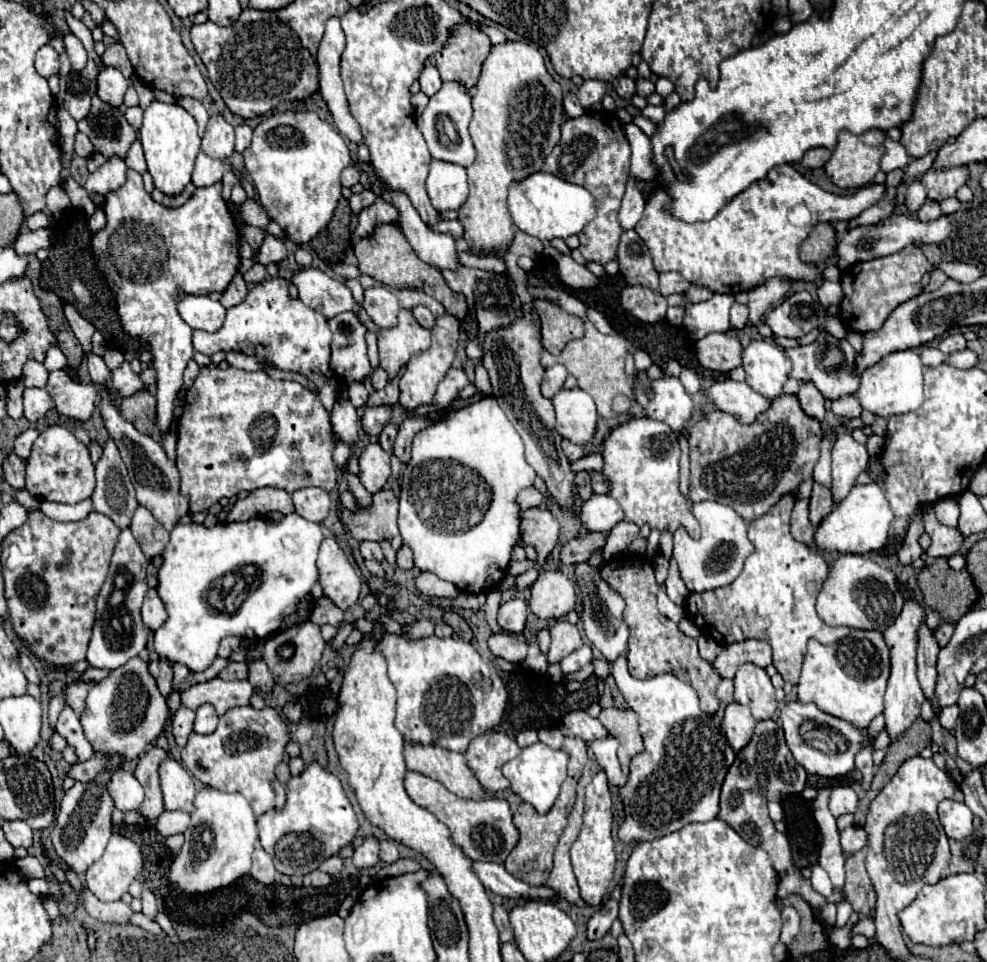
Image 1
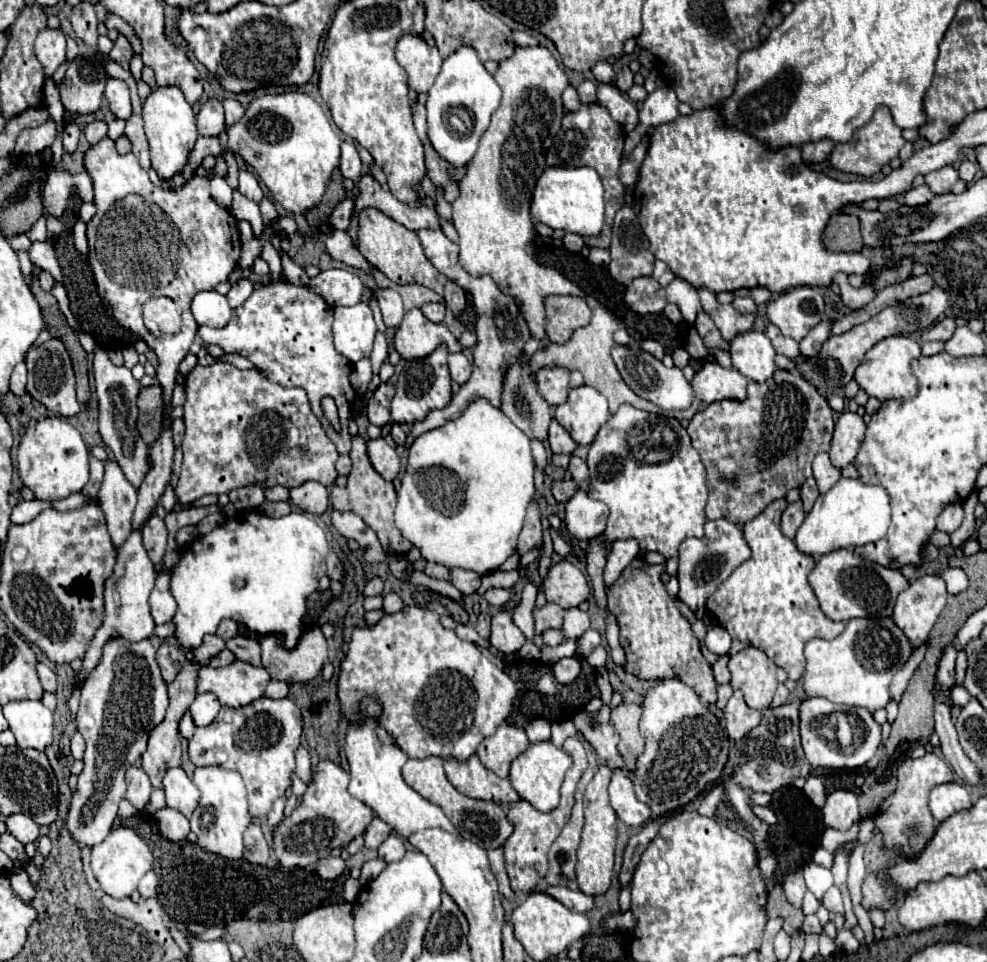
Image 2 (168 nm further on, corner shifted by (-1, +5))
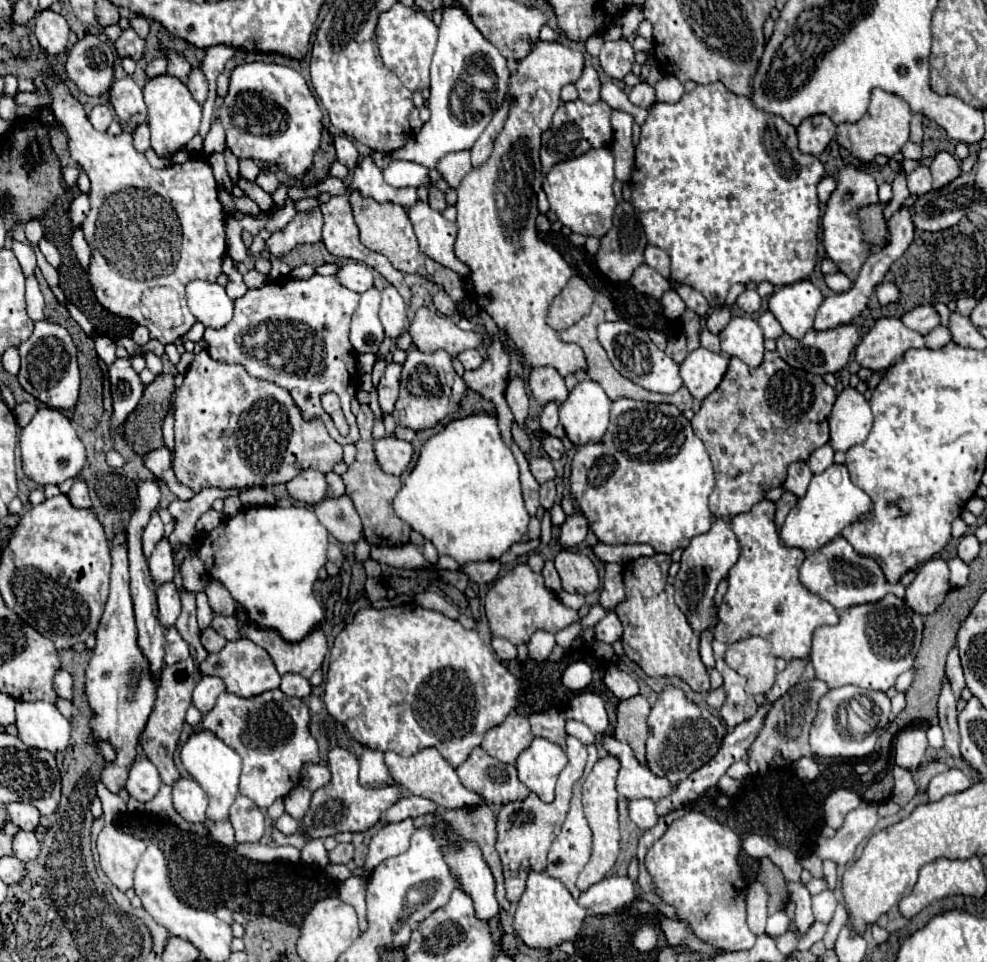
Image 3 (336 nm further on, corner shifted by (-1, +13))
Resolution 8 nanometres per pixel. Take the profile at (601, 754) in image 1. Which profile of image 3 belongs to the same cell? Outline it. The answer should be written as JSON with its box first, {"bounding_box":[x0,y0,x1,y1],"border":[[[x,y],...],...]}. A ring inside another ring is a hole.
{"bounding_box":[627,799,659,831],"border":[[[631,799],[631,801],[627,801],[627,809],[629,809],[631,821],[639,829],[647,831],[657,825],[659,817],[655,815],[655,801],[653,799]]]}

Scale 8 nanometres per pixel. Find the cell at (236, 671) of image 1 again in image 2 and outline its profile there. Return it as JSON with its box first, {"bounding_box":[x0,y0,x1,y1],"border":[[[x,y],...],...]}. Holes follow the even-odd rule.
{"bounding_box":[209,649,235,667],"border":[[[223,649],[217,657],[211,657],[211,659],[209,659],[209,665],[211,665],[211,667],[225,667],[225,665],[229,665],[231,661],[235,661],[235,655],[233,655],[229,649]]]}

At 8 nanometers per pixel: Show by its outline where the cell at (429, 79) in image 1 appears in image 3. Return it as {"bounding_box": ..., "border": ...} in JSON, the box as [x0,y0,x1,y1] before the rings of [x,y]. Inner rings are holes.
{"bounding_box":[377,3,437,91],"border":[[[395,3],[387,13],[381,13],[379,17],[377,43],[383,63],[395,71],[407,89],[421,91],[429,87],[429,65],[437,43],[437,27],[427,13]]]}

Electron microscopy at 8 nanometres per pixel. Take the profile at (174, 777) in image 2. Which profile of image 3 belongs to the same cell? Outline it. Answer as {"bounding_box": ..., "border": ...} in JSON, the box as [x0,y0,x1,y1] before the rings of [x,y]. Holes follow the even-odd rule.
{"bounding_box":[173,777,209,823],"border":[[[179,777],[173,783],[173,807],[185,821],[189,823],[205,821],[207,803],[209,803],[209,797],[195,779]]]}

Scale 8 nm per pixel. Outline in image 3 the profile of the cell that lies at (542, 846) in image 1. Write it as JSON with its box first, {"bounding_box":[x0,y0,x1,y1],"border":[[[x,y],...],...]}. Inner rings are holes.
{"bounding_box":[497,735,587,903],"border":[[[569,735],[567,737],[567,757],[569,757],[569,763],[559,775],[557,793],[555,793],[553,803],[543,803],[539,801],[535,793],[529,793],[525,801],[513,801],[513,803],[503,805],[497,815],[497,853],[503,863],[505,889],[507,889],[507,899],[511,903],[519,901],[519,897],[523,895],[527,875],[531,871],[543,871],[547,867],[547,851],[553,839],[559,835],[559,829],[567,817],[573,783],[583,775],[583,769],[585,769],[587,747],[577,737]]]}

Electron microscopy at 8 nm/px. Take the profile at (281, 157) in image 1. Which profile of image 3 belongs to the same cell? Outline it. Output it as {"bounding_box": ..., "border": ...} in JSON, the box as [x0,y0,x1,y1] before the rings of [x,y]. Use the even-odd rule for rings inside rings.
{"bounding_box":[219,63,323,179],"border":[[[249,63],[235,67],[231,73],[231,85],[229,93],[223,99],[223,107],[219,113],[219,119],[227,133],[227,145],[231,153],[235,153],[239,159],[257,159],[265,163],[277,165],[281,171],[285,171],[293,179],[301,179],[311,167],[313,157],[321,147],[321,131],[323,131],[323,113],[321,107],[307,87],[301,73],[295,69],[275,65],[275,63]]]}

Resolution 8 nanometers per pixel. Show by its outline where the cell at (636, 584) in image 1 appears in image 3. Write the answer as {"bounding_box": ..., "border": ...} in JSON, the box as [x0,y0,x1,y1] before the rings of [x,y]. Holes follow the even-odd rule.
{"bounding_box":[615,553,709,691],"border":[[[655,553],[653,557],[639,557],[625,565],[625,601],[615,607],[623,623],[623,649],[625,655],[637,663],[649,677],[679,677],[693,691],[709,691],[709,673],[699,657],[699,637],[691,629],[683,611],[675,605],[675,589],[667,583],[671,555]]]}

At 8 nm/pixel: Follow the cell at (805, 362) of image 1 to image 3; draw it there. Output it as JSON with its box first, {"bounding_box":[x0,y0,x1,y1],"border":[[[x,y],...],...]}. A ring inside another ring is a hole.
{"bounding_box":[759,311,783,339],"border":[[[765,311],[761,317],[759,317],[759,325],[765,333],[767,339],[779,339],[783,335],[783,327],[779,325],[779,321],[773,317],[771,311]]]}

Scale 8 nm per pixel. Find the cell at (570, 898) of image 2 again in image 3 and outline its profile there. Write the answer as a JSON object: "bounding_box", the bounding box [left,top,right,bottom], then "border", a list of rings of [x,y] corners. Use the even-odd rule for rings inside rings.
{"bounding_box":[577,877,641,915],"border":[[[605,877],[603,881],[591,885],[577,899],[591,915],[609,915],[619,907],[641,899],[637,895],[637,883],[629,877]]]}

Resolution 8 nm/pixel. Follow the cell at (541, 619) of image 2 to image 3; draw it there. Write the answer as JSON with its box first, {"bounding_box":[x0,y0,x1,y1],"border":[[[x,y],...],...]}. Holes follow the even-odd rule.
{"bounding_box":[485,565,579,645],"border":[[[517,565],[507,575],[495,581],[485,597],[485,613],[491,633],[495,637],[509,639],[513,645],[529,641],[531,635],[539,629],[557,633],[559,629],[579,621],[577,611],[565,607],[555,593],[547,591],[543,585],[543,577],[539,573],[533,573],[527,565]]]}

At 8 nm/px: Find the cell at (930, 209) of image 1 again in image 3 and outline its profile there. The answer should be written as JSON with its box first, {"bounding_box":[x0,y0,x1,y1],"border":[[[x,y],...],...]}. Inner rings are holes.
{"bounding_box":[907,165,931,195],"border":[[[919,165],[913,173],[907,175],[907,187],[913,195],[923,195],[931,191],[931,173],[925,165]]]}

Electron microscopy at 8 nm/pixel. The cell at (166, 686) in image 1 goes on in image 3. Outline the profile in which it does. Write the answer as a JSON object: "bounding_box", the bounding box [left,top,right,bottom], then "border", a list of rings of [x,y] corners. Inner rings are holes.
{"bounding_box":[165,627,189,665],"border":[[[175,627],[165,629],[165,665],[179,663],[189,657],[189,645],[177,633]]]}

